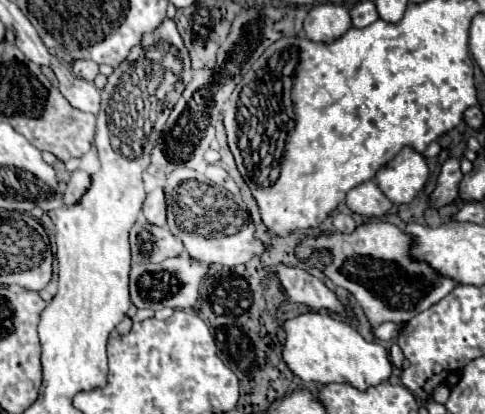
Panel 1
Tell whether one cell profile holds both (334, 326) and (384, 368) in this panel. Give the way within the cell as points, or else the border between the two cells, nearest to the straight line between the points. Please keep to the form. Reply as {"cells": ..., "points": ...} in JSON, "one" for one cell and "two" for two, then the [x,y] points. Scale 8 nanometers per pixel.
{"cells":"one","points":[[380,368]]}

